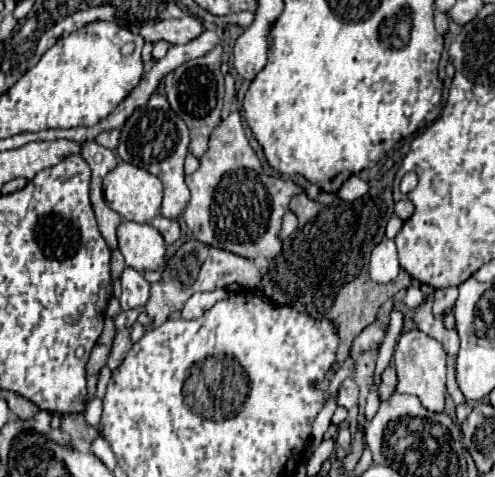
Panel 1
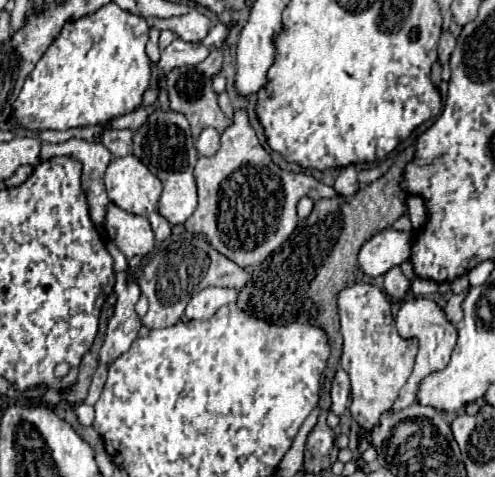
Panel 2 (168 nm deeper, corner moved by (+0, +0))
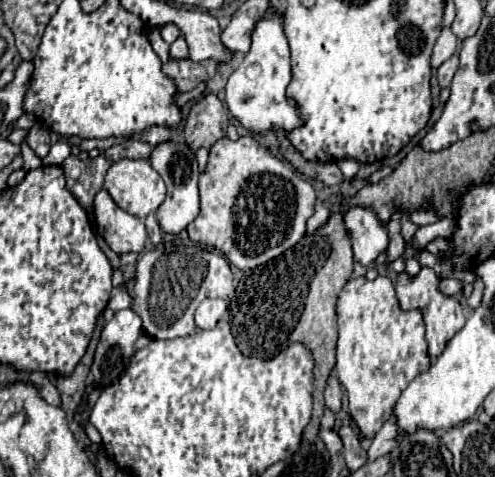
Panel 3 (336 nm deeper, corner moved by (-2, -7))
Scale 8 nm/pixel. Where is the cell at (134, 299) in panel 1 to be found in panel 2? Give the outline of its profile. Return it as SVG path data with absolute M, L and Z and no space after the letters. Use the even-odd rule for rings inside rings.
M116 273L116 285L114 291L118 295L118 301L114 305L114 315L108 321L106 337L100 349L98 361L102 365L110 365L116 361L122 353L126 353L132 345L132 341L138 337L138 331L142 327L140 317L134 311L134 305L140 297L138 283L126 281L128 273Z

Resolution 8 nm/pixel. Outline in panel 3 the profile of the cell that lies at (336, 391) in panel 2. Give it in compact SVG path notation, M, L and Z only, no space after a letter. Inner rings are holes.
M332 374L326 382L326 392L324 392L324 398L326 398L326 406L332 410L332 412L338 412L342 408L342 388L340 388L340 380L336 374Z

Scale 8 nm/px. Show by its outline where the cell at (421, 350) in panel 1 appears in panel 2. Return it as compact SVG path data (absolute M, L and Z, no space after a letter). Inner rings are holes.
M404 299L400 303L400 311L396 315L396 325L398 325L398 331L402 337L416 337L420 347L418 347L414 371L412 371L408 383L402 387L402 391L390 411L400 411L416 401L416 389L418 389L420 381L426 375L430 375L432 371L440 371L446 367L446 363L450 361L450 355L452 355L452 349L456 345L456 337L458 337L458 331L448 321L444 309L440 305L436 305L432 299Z

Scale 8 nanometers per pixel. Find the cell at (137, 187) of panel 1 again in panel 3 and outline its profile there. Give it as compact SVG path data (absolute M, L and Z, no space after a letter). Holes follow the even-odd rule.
M120 160L114 162L106 174L104 190L112 196L112 200L128 214L146 218L150 212L156 212L158 206L164 202L166 186L164 180L158 176L158 172L150 166L148 160Z

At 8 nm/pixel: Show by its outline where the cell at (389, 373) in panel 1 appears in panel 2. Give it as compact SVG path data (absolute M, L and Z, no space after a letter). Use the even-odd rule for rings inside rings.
M356 281L350 287L344 287L338 293L338 315L340 315L340 333L344 339L340 365L350 377L352 401L350 417L370 431L382 413L390 411L396 401L402 385L408 381L414 357L416 357L416 339L404 339L396 331L396 321L392 317L388 295L374 283Z

